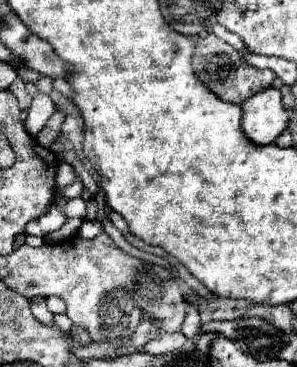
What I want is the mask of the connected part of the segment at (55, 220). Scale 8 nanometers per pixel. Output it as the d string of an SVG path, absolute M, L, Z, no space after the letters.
M56 206L50 208L50 214L44 214L42 218L36 218L34 222L28 222L26 234L30 236L48 236L50 232L58 230L66 222L66 214L62 214Z

